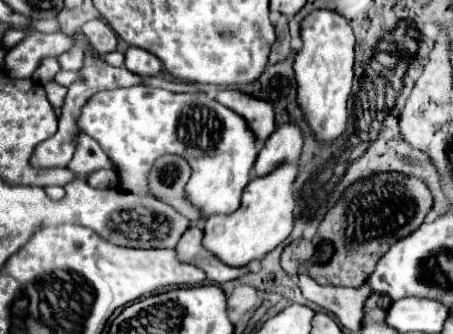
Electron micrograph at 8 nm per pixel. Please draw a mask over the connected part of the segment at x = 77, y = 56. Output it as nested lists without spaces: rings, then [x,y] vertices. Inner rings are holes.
[[[79,45],[73,46],[68,52],[58,57],[62,70],[78,71],[83,65],[84,52]]]

